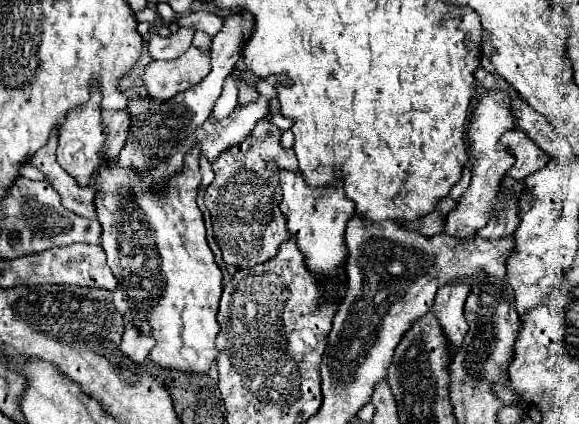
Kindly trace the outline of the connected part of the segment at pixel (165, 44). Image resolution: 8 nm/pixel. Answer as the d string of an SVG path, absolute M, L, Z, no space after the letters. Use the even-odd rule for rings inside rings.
M179 29L177 33L169 37L159 37L157 33L151 33L147 39L147 51L151 59L175 59L179 57L193 39L193 29Z

